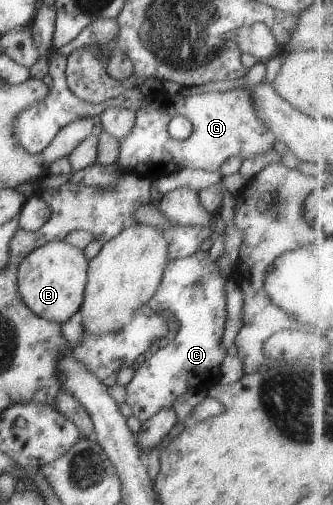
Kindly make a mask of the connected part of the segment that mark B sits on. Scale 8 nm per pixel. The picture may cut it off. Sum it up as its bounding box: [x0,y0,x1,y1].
[18,240,89,323]

